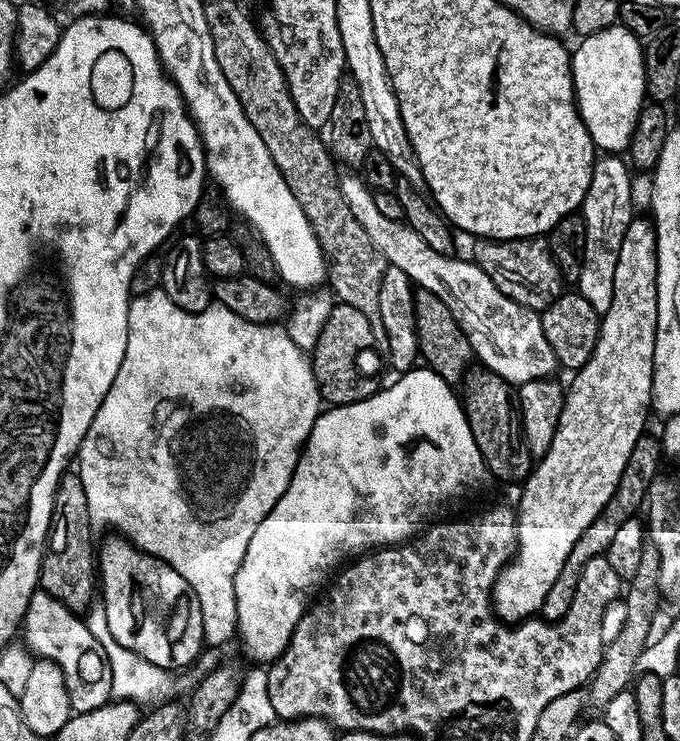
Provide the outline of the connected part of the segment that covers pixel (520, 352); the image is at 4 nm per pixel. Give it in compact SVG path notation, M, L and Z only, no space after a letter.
M359 175L339 177L342 198L350 206L350 214L362 222L362 230L370 234L370 242L384 256L388 264L406 270L413 285L430 290L450 306L454 318L468 336L475 359L513 386L531 380L543 380L557 371L556 355L546 342L540 312L506 298L498 286L471 259L455 260L455 255L430 250L422 238L404 220L391 220L378 214L373 189Z

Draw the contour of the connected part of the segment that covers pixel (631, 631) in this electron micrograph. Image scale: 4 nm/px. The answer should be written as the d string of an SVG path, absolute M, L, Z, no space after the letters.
M646 542L643 546L641 564L637 567L637 573L626 584L623 597L626 606L625 625L622 626L621 633L618 634L614 642L605 645L603 658L588 684L589 707L592 710L596 709L596 712L602 712L618 693L627 691L635 679L637 658L641 656L642 650L650 642L655 629L652 619L654 614L662 608L660 574L661 559L658 555L658 548L651 542Z

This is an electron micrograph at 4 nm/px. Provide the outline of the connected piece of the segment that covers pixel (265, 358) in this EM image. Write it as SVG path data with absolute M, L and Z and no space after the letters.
M163 290L137 296L129 303L126 354L122 358L122 366L118 366L118 374L114 374L114 386L110 386L106 398L102 398L102 406L98 406L98 414L94 414L94 422L90 422L90 430L86 430L82 438L78 471L82 486L86 486L86 506L93 526L100 529L109 524L112 530L123 534L142 551L165 560L170 567L178 570L178 574L182 574L182 578L186 578L186 582L190 582L202 610L205 645L224 644L231 636L233 639L237 635L238 606L234 598L234 578L238 574L238 566L242 566L246 546L250 546L250 538L254 538L258 522L270 514L278 498L282 498L290 486L290 478L300 460L304 443L321 411L322 389L312 372L312 361L296 345L294 338L290 338L287 327L279 323L255 324L240 318L234 314L234 310L219 306L201 312L187 312L179 308Z

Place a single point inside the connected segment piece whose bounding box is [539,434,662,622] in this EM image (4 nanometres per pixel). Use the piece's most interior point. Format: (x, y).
(643, 465)

